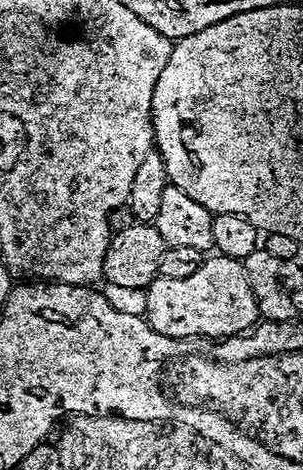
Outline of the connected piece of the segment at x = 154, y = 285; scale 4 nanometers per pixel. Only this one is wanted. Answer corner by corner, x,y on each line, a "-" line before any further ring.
210,257
192,276
180,280
157,277
146,287
148,308
144,317
153,330
173,338
225,340
245,335
259,321
256,296
248,284
245,265
237,258

